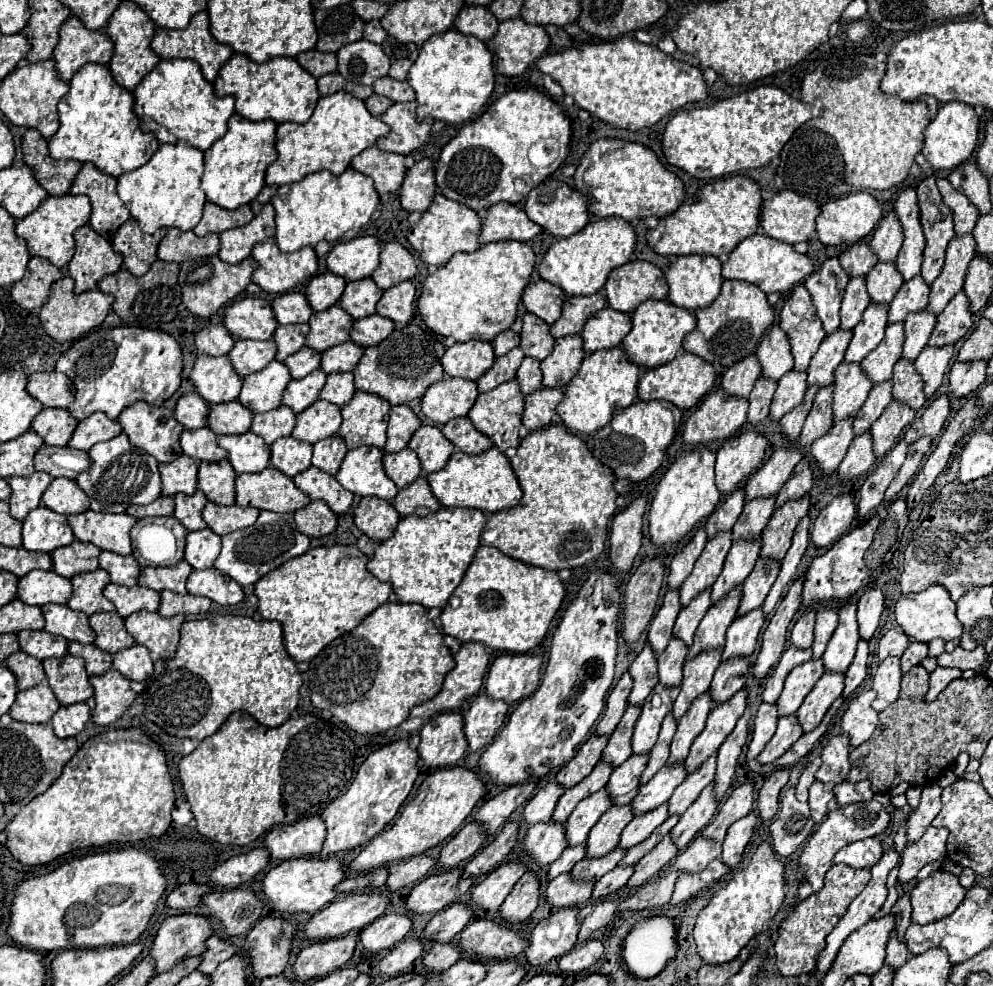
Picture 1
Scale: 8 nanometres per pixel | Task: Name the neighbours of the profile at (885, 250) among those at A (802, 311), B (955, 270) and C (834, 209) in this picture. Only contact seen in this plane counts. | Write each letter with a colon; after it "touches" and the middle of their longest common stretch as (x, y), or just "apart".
A: apart
B: apart
C: touches (875, 226)

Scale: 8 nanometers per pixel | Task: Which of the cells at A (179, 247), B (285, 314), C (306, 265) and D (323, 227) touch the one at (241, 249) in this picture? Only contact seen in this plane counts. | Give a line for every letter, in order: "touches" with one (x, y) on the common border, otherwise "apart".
A: touches (219, 244)
B: apart
C: touches (258, 243)
D: touches (274, 219)

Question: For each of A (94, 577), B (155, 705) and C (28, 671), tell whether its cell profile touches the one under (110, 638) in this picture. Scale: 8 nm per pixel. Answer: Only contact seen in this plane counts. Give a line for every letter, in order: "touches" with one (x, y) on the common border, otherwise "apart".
A: touches (101, 612)
B: apart
C: apart

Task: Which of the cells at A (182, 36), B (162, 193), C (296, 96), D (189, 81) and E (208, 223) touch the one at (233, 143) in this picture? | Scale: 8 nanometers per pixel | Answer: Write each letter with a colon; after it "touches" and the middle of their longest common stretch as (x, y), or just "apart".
A: apart
B: touches (201, 178)
C: touches (255, 121)
D: touches (222, 135)
E: touches (226, 207)

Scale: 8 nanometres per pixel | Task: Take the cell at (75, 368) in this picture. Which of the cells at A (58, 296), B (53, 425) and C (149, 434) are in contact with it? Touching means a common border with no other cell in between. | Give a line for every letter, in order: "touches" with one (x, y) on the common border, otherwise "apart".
A: touches (84, 335)
B: touches (72, 415)
C: touches (138, 401)

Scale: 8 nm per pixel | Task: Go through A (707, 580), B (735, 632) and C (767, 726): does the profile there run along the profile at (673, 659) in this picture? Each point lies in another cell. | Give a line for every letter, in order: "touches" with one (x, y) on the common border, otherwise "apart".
A: apart
B: apart
C: apart

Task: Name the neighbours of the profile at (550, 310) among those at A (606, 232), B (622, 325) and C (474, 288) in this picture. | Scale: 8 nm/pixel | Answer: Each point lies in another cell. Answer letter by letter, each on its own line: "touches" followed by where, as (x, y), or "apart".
A: touches (554, 285)
B: apart
C: touches (523, 290)

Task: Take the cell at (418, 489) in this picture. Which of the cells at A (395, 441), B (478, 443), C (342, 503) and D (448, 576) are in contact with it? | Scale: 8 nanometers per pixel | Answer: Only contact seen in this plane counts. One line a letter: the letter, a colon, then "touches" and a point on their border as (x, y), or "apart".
A: apart
B: apart
C: apart
D: touches (420, 515)

